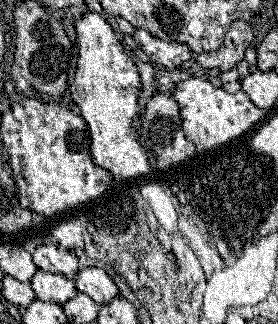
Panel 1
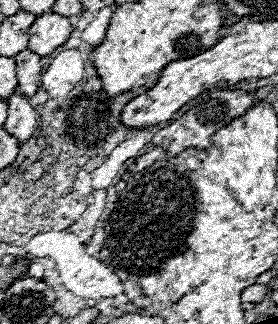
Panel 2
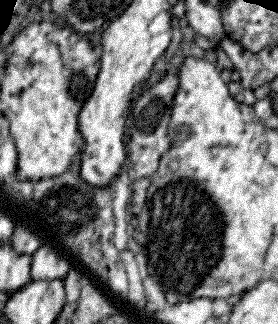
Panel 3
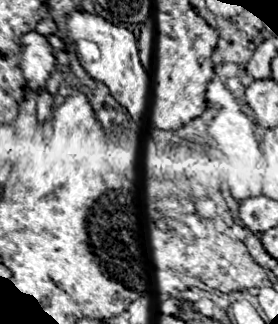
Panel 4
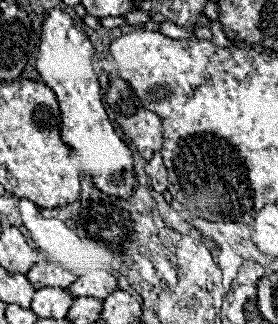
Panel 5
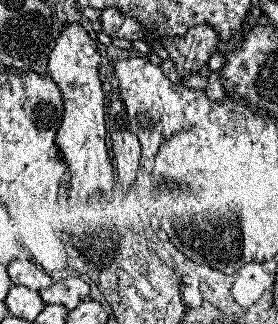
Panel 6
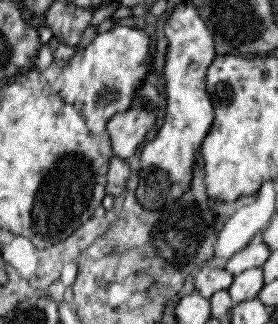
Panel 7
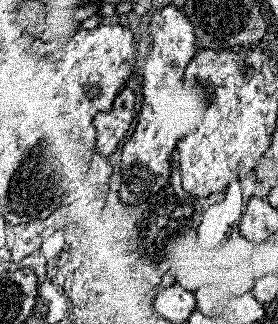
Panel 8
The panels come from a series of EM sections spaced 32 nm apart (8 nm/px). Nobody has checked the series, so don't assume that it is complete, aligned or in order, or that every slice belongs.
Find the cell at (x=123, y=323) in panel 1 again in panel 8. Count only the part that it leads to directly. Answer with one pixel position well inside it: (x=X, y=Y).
(x=175, y=304)

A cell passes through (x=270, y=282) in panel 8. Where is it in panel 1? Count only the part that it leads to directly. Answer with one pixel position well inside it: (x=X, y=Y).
(x=20, y=294)

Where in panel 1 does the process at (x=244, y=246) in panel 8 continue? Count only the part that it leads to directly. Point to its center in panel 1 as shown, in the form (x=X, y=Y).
(x=50, y=257)

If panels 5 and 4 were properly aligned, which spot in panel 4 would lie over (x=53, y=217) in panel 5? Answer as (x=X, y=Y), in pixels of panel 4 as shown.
(x=210, y=121)

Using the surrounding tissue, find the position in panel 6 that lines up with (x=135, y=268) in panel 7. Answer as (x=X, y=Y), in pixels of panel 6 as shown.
(x=129, y=277)

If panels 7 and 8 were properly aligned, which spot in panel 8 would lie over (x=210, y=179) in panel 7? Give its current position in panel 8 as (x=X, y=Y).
(x=184, y=173)

